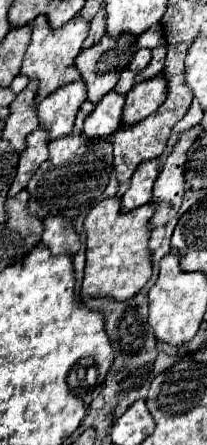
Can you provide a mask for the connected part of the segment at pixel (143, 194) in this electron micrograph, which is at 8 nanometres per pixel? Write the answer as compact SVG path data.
M154 159L148 163L140 163L140 167L136 167L130 179L130 187L120 197L120 213L128 213L148 203L148 199L152 197L152 183L156 181L156 175L158 165Z

